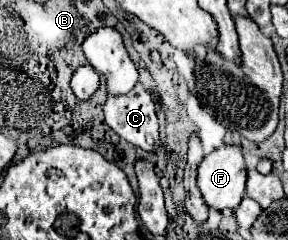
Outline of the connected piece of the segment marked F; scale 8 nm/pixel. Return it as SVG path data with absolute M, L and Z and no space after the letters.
M222 146L210 152L198 166L198 188L208 208L236 210L244 196L246 168L238 146Z

